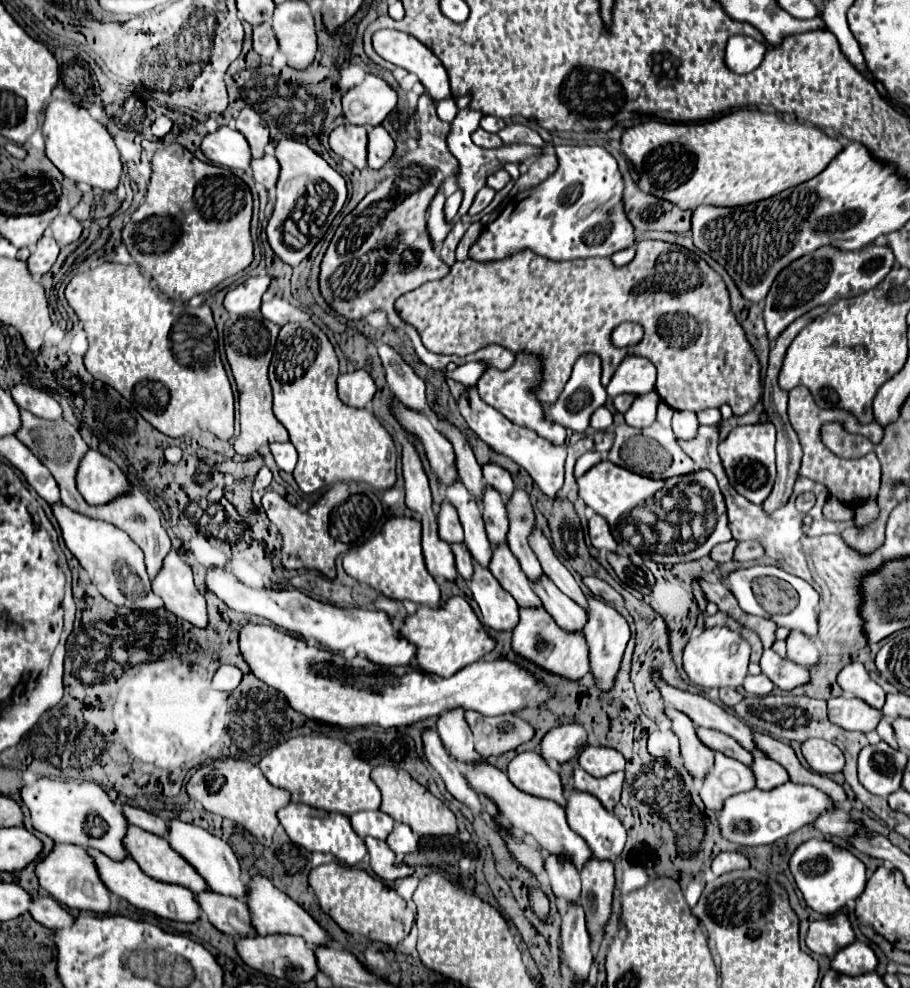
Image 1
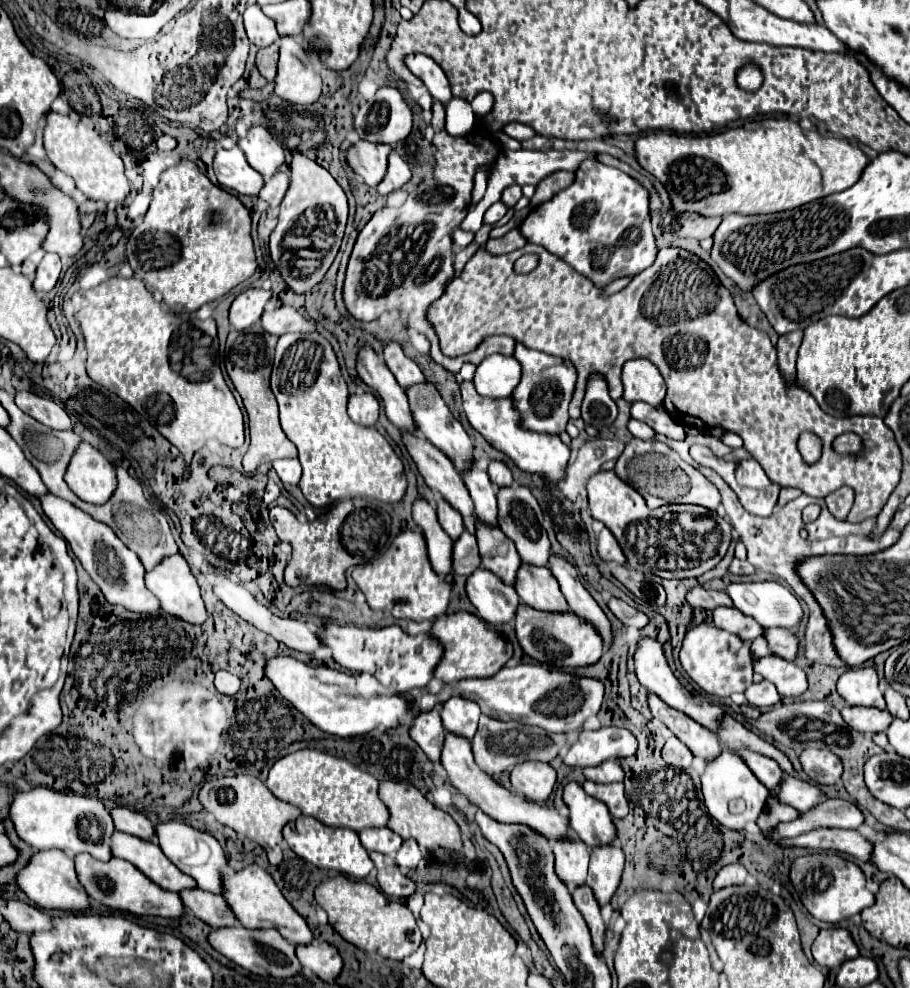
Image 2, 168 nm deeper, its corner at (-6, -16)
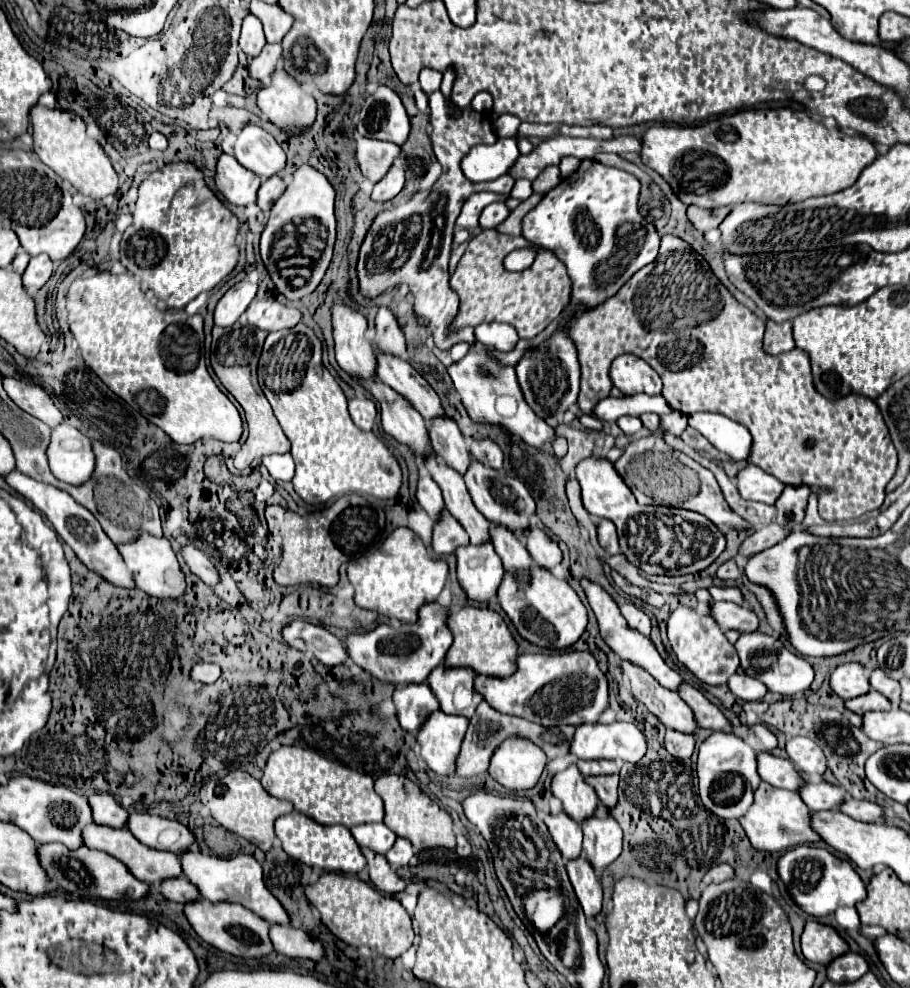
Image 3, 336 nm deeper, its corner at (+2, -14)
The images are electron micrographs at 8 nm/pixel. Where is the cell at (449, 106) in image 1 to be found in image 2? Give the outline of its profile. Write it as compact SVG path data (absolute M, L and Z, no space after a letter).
M451 98L447 104L447 132L451 136L465 136L469 134L477 124L477 116L473 114L473 108L463 98Z

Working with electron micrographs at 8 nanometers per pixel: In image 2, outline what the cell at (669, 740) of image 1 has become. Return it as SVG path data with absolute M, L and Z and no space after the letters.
M671 736L665 742L665 746L663 746L663 760L667 764L679 766L679 768L689 768L691 760L693 760L693 754L691 754L691 750L679 738Z

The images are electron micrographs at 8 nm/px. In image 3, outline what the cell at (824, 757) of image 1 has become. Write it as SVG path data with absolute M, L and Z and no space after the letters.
M791 738L787 740L787 754L791 758L791 762L805 774L815 774L821 776L827 770L827 762L825 762L825 754L823 750L811 740L811 738Z

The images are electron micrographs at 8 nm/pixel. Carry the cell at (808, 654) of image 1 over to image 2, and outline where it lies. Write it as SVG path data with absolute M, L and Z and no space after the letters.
M763 628L763 638L769 644L769 650L785 660L795 660L797 638L787 628Z

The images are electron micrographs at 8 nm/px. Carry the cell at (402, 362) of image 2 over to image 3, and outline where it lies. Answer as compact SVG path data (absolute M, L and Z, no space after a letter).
M379 308L375 318L375 346L381 354L397 354L397 358L405 358L405 336L387 308Z

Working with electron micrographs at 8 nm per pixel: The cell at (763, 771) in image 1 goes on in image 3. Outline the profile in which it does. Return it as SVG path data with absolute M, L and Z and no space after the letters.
M805 782L801 790L801 800L807 804L807 808L813 810L833 810L845 800L845 790L839 786L833 786L829 782Z

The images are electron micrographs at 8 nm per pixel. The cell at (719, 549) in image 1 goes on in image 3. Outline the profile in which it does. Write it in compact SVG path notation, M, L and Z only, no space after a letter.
M772 523L766 528L754 531L739 548L739 554L749 557L784 540L790 533L787 526Z

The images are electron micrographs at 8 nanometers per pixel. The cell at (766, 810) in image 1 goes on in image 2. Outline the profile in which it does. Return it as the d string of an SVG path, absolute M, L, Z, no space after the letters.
M833 798L813 808L813 812L801 814L801 820L781 824L781 828L777 828L777 836L797 836L801 832L809 832L809 828L827 828L827 826L857 830L863 822L865 816L857 808L857 804Z

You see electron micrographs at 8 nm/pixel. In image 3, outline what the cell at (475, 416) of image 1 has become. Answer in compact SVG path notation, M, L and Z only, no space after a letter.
M485 346L471 348L469 354L461 362L449 368L449 376L455 384L455 390L461 396L461 404L465 406L469 418L475 424L499 426L509 436L519 436L525 444L533 448L541 448L545 442L553 440L555 430L545 420L537 418L535 412L523 400L523 394L517 384L515 368L499 368L497 362L487 358Z

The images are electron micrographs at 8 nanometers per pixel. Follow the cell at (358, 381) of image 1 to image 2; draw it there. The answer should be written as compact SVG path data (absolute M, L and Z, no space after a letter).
M373 394L349 396L349 418L361 426L373 426L379 418L379 402Z

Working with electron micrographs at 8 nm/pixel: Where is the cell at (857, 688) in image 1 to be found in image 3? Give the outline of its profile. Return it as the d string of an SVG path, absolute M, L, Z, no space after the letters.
M841 664L833 670L833 692L843 700L857 698L861 694L867 694L869 690L869 674L863 664Z

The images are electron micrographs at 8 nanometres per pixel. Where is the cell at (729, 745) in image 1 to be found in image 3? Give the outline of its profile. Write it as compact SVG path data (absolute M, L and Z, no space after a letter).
M757 752L757 772L763 782L769 782L775 788L797 790L803 784L791 760L783 760L769 752Z

